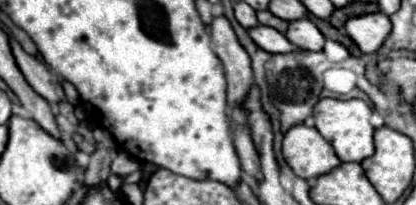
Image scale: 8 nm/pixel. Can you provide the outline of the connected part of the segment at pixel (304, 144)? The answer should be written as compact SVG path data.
M305 124L293 126L285 134L282 155L291 170L303 180L329 174L341 164L333 146L315 128L307 128Z

